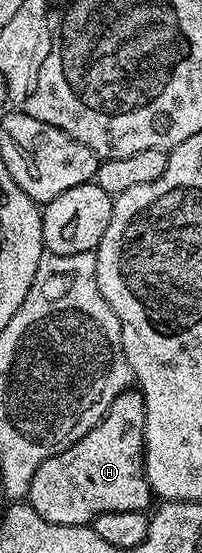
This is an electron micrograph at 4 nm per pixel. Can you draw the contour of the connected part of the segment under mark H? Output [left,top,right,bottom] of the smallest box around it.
[27,390,154,526]

